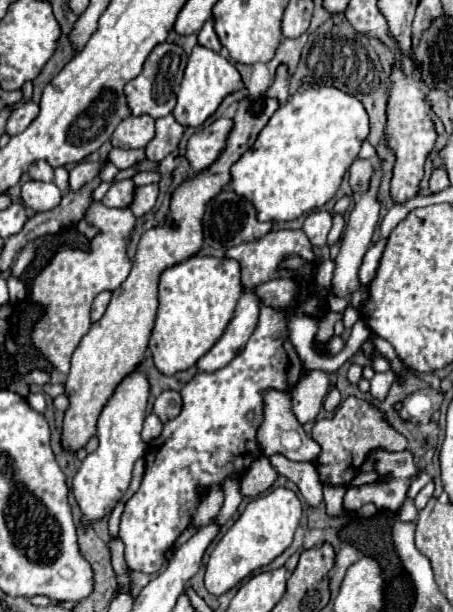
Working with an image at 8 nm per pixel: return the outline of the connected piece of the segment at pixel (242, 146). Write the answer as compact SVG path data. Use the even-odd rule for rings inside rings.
M268 96L242 98L234 116L234 128L228 136L226 148L220 154L220 158L198 176L180 184L172 196L168 220L174 220L178 228L172 230L166 222L160 228L152 228L142 234L130 276L118 290L112 292L112 300L108 304L106 314L92 324L92 328L80 340L78 348L72 354L72 366L66 380L66 396L70 400L70 406L66 410L62 426L64 450L78 452L86 446L86 442L96 434L96 420L104 404L112 396L114 388L122 382L126 374L130 374L144 360L148 338L158 310L158 280L162 272L174 264L184 262L200 250L202 216L208 200L212 200L220 192L220 188L230 182L230 166L256 142L260 130L268 124L270 116L278 110L278 106L280 102Z

